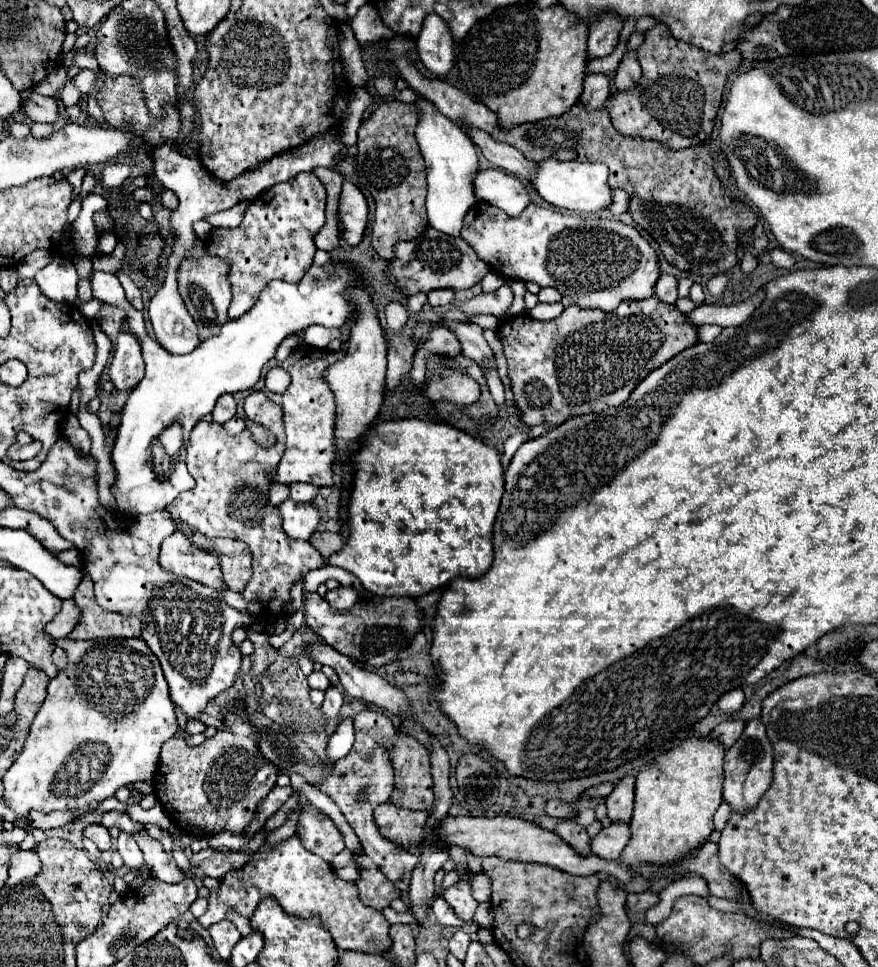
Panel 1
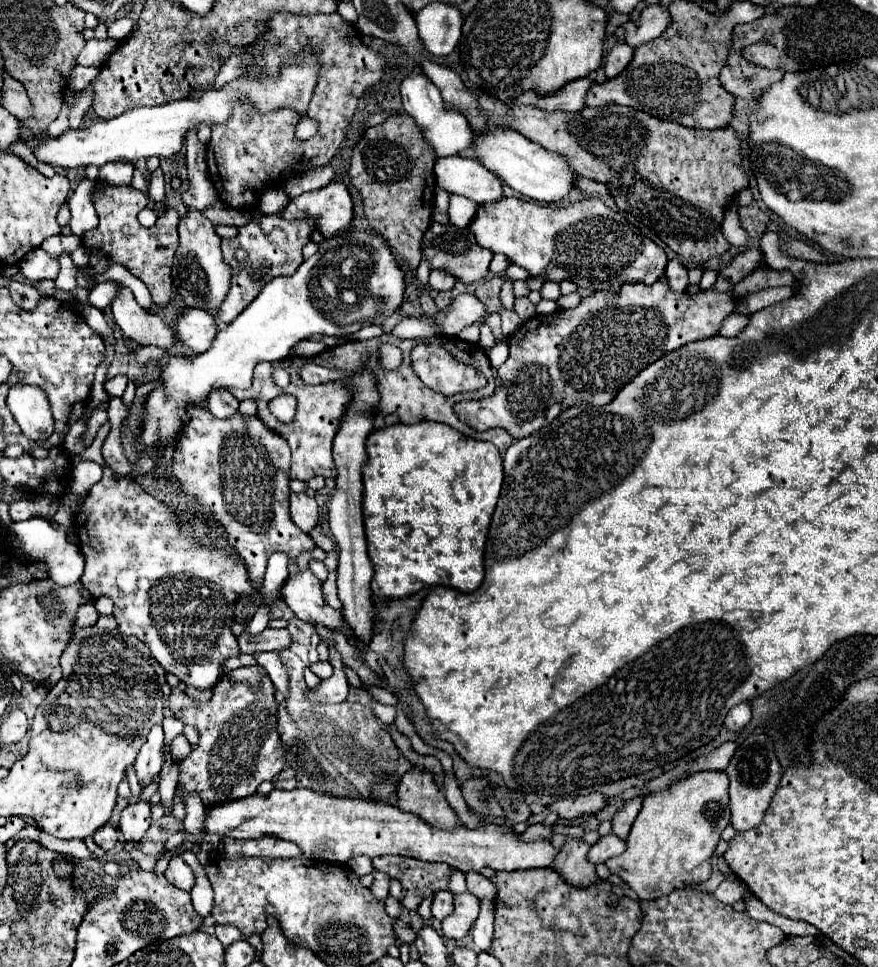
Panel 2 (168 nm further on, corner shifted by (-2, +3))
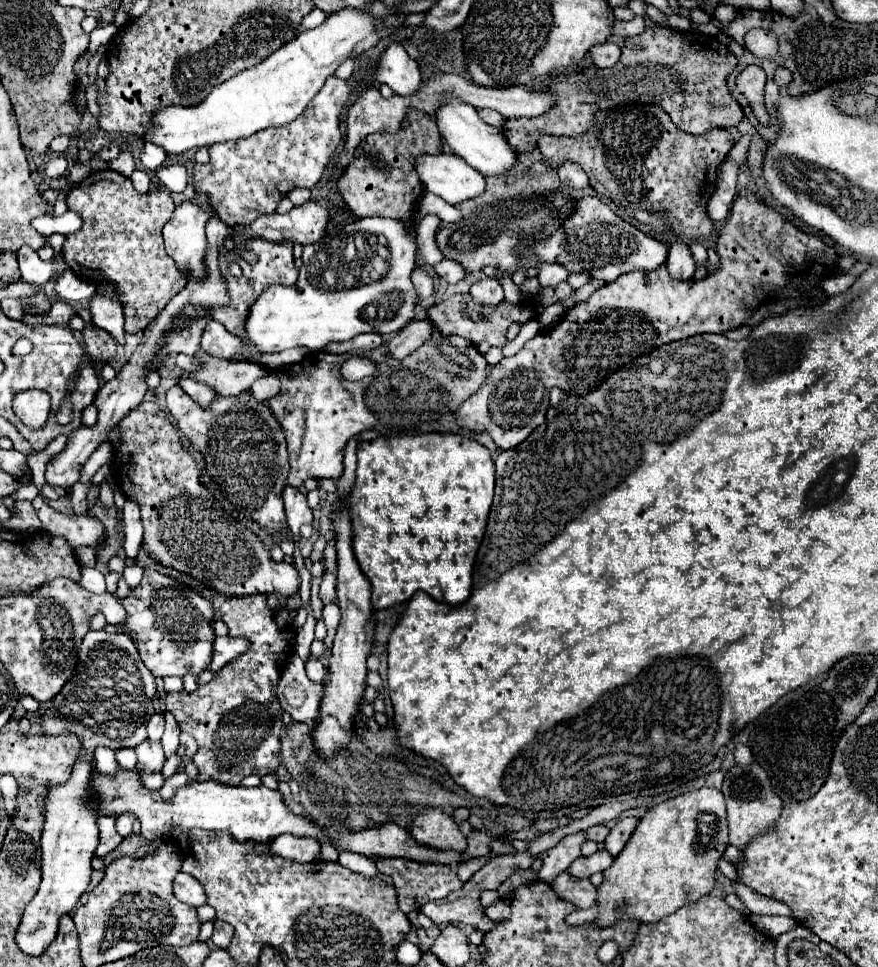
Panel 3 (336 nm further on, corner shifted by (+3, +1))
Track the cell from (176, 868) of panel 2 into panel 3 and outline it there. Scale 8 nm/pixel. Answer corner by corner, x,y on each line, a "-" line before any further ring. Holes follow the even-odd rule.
178,872
176,880
174,880
174,894
180,902
196,906
196,908
206,904
206,892
202,890
202,884
198,884
196,878
192,878
190,874
184,874
184,872

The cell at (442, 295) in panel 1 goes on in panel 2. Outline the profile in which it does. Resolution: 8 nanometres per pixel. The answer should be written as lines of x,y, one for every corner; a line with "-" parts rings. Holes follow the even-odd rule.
431,270
431,276
429,276
429,288
431,288
431,290
435,290
435,292
451,290
455,282
457,282
457,280
455,280
451,274
447,274
447,272
443,272
443,270

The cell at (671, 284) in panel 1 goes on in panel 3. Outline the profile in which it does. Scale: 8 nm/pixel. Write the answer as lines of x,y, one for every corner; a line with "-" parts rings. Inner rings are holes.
674,242
670,246
666,266
668,266
668,272
672,274
672,278
690,280
694,276
694,270
696,270
696,262
694,262
694,256
690,252
690,246
686,242

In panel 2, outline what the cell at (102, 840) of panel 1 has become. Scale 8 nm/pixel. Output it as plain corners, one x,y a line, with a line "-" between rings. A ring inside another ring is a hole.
105,824
103,828
99,828
99,832
95,832
93,840
95,840
103,850
111,850
111,848
117,844
117,840
119,840
117,828
111,826
111,824

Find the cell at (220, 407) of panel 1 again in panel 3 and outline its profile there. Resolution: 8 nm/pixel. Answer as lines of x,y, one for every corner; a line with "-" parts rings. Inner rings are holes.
180,378
180,388
192,398
196,400
200,406
208,406
214,398
216,398
216,390
204,382
196,382
194,378

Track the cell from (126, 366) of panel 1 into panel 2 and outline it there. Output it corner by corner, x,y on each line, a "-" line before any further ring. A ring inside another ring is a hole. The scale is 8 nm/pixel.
139,346
139,348
133,350
133,356
135,356
135,362
139,366
143,366
149,358
161,358
163,356
163,350
153,348
153,346

